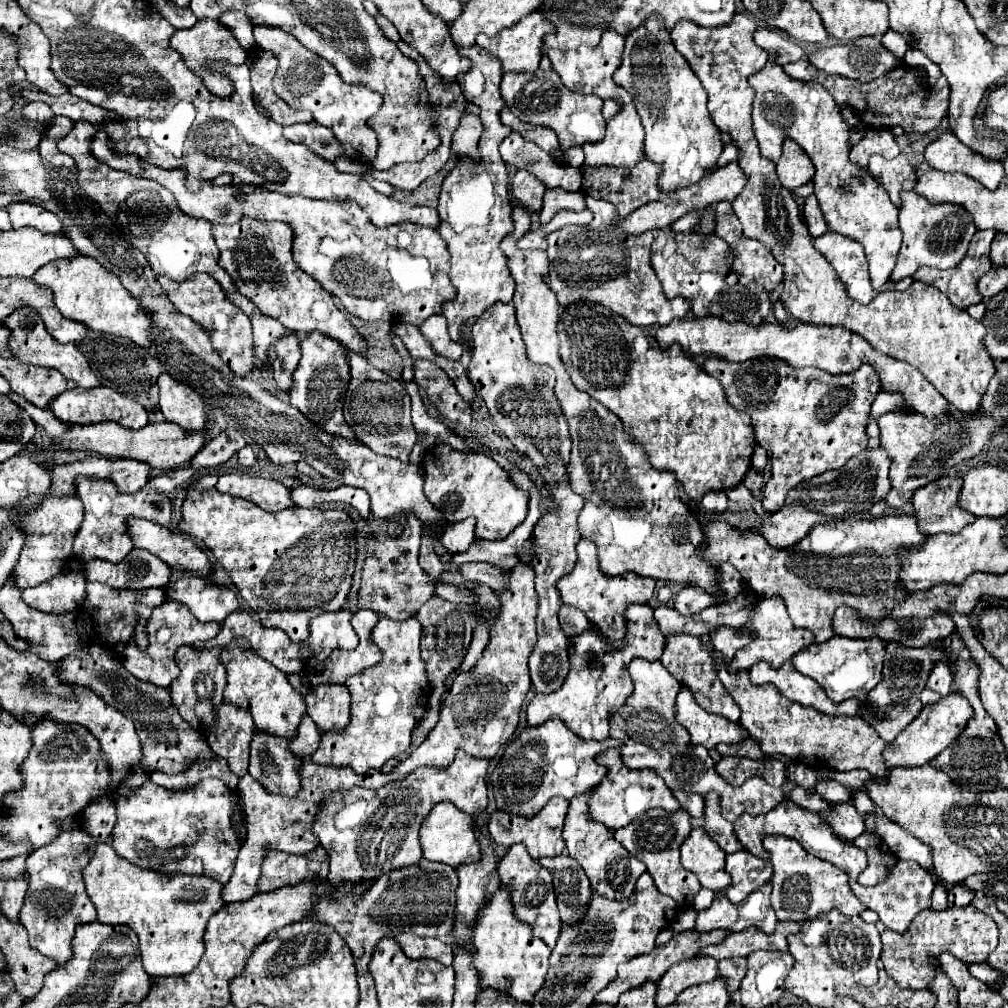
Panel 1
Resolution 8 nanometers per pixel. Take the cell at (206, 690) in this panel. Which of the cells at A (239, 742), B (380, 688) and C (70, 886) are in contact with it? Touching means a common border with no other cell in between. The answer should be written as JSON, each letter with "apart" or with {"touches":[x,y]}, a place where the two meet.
{"A":{"touches":[215,717]},"B":"apart","C":"apart"}

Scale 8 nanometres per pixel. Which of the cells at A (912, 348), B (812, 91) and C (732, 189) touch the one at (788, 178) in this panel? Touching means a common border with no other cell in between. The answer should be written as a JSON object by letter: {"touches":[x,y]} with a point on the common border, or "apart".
{"A":{"touches":[780,182]},"B":{"touches":[802,149]},"C":"apart"}

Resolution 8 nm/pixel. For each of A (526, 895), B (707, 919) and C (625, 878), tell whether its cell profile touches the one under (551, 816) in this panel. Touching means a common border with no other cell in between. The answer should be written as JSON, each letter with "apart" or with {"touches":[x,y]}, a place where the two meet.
{"A":{"touches":[526,849]},"B":"apart","C":{"touches":[563,827]}}

